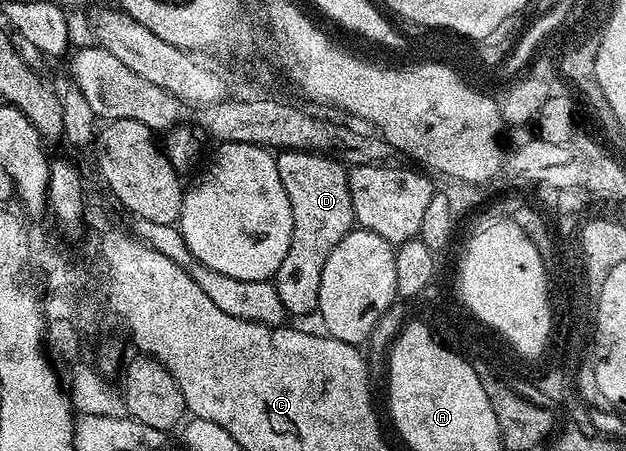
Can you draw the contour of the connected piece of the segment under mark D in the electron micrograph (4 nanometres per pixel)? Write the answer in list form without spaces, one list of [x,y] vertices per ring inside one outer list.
[[[307,151],[280,152],[276,163],[293,209],[293,237],[273,284],[288,316],[307,315],[310,311],[312,314],[319,310],[321,269],[325,269],[329,253],[333,253],[333,249],[337,249],[340,241],[356,226],[348,170],[338,160]]]

